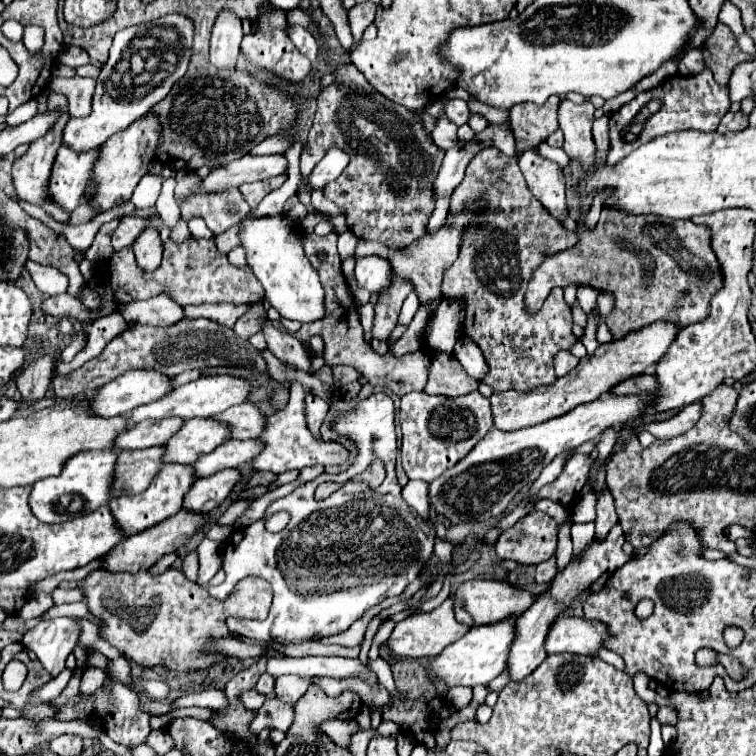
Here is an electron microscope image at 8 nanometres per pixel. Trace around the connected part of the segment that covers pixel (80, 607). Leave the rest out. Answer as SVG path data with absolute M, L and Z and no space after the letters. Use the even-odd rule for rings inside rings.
M76 602L76 604L60 604L60 606L52 606L48 608L40 620L50 620L50 618L56 618L56 616L78 616L78 618L88 618L90 622L94 622L90 616L90 612L86 610L86 604L84 602Z

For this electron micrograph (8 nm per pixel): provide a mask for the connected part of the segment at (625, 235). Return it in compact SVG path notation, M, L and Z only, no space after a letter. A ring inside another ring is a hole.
M602 208L600 222L592 230L586 230L584 218L586 214L576 224L578 242L568 250L552 254L534 270L524 296L528 314L536 314L542 308L550 288L564 288L574 282L616 296L614 310L606 318L614 338L622 338L662 318L674 320L680 326L706 318L710 294L722 286L722 274L710 250L710 230L706 226L696 226L690 220L658 218L654 214L626 214L614 208Z

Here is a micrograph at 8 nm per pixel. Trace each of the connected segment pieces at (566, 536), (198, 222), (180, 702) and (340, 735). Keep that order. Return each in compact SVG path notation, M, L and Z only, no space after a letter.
M568 514L566 522L564 522L564 524L560 526L560 530L558 530L558 548L556 548L556 556L558 556L558 570L560 570L560 566L564 566L564 564L572 558L570 526L572 526L572 516Z
M192 218L192 220L188 222L188 228L190 228L190 232L192 232L192 236L194 236L194 238L214 240L214 234L208 230L208 226L204 224L204 220L202 220L202 218Z
M204 690L204 692L184 692L180 698L172 702L174 708L186 708L186 706L204 706L204 708L226 708L230 706L226 694L222 690Z
M330 720L322 724L322 730L326 730L326 734L334 738L338 746L348 748L352 734L358 730L358 722L356 720Z

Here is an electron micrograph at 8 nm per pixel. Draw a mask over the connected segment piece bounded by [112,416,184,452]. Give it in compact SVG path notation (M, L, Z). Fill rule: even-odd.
M162 418L162 420L144 420L138 426L132 426L124 434L116 438L114 452L118 450L134 450L134 448L150 448L162 446L170 440L174 432L178 432L184 424L184 418Z

